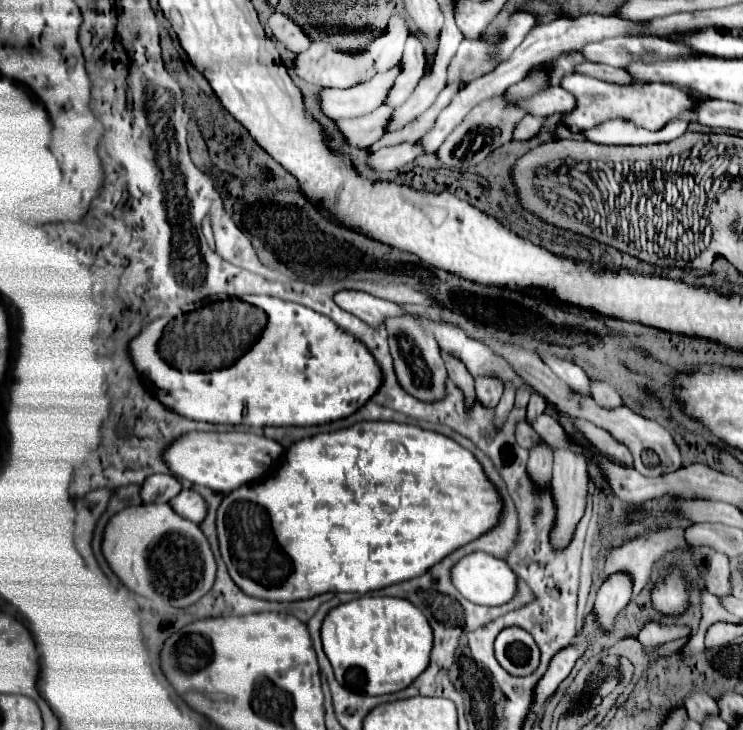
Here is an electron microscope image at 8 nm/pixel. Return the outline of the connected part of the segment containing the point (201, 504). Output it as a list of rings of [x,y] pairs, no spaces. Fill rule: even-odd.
[[[186,488],[172,500],[172,508],[178,514],[186,516],[188,520],[194,520],[196,524],[200,524],[206,518],[206,512],[208,512],[206,500],[198,492],[186,490]]]

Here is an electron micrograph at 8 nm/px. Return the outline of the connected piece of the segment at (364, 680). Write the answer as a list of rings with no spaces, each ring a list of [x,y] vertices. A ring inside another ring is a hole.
[[[362,596],[330,610],[322,624],[322,644],[336,680],[354,694],[382,696],[408,688],[428,668],[432,640],[422,610],[404,598]]]

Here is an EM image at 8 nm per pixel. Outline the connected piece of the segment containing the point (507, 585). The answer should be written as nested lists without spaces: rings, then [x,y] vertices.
[[[474,552],[462,558],[454,566],[454,586],[462,596],[466,596],[470,602],[480,606],[502,606],[510,602],[518,592],[518,576],[516,572],[500,558],[494,558],[484,552]]]

